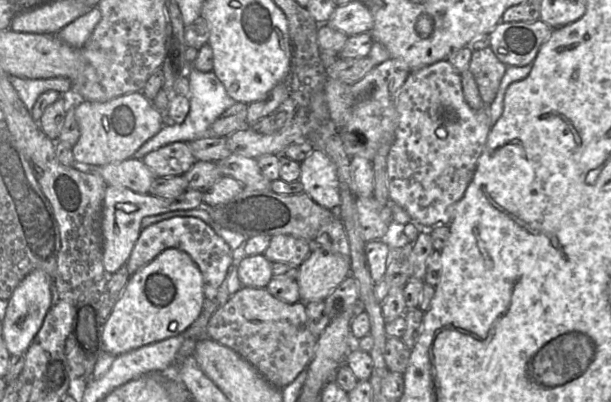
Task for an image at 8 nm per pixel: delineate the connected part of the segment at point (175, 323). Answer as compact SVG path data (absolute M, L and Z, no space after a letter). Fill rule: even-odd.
M168 248L132 275L103 330L108 353L119 356L178 336L200 316L205 302L203 275L184 251Z

